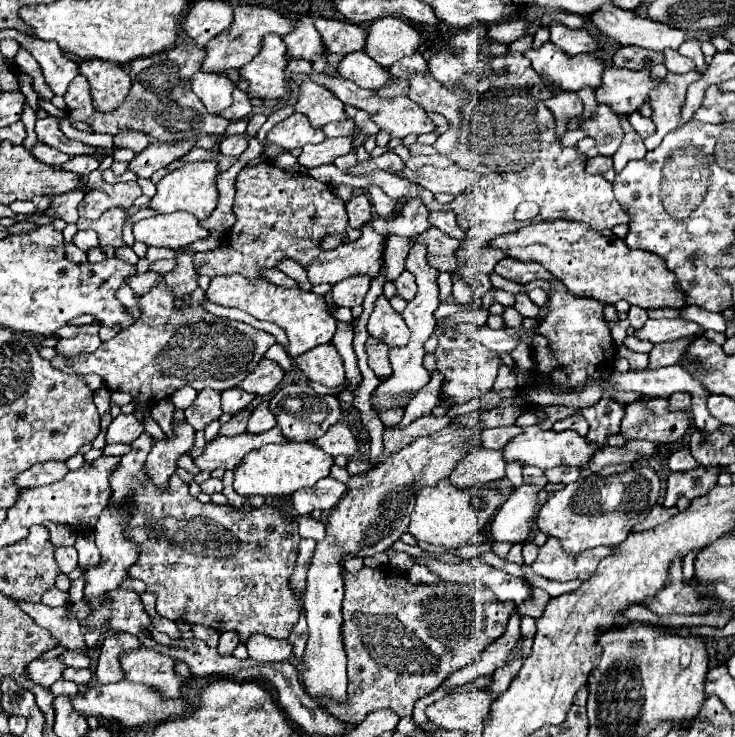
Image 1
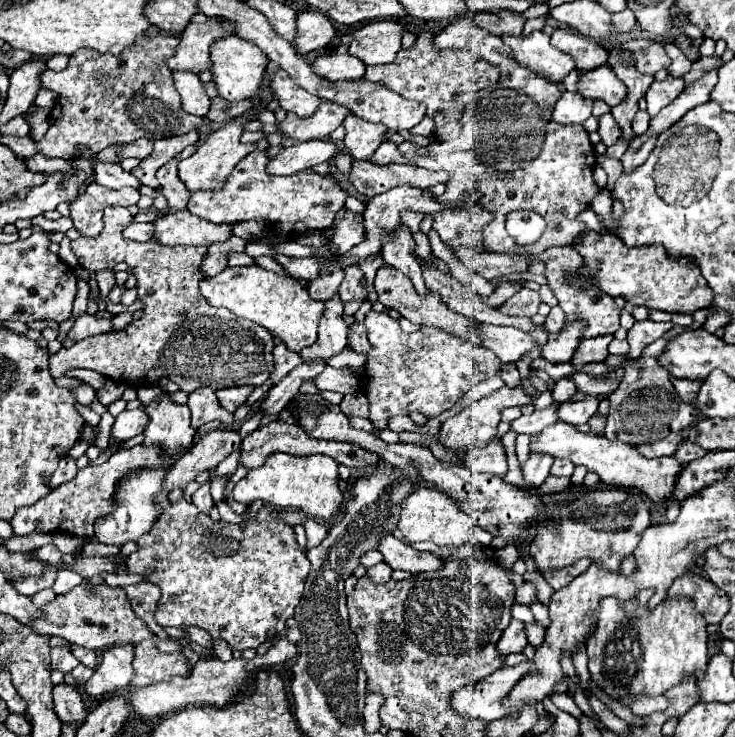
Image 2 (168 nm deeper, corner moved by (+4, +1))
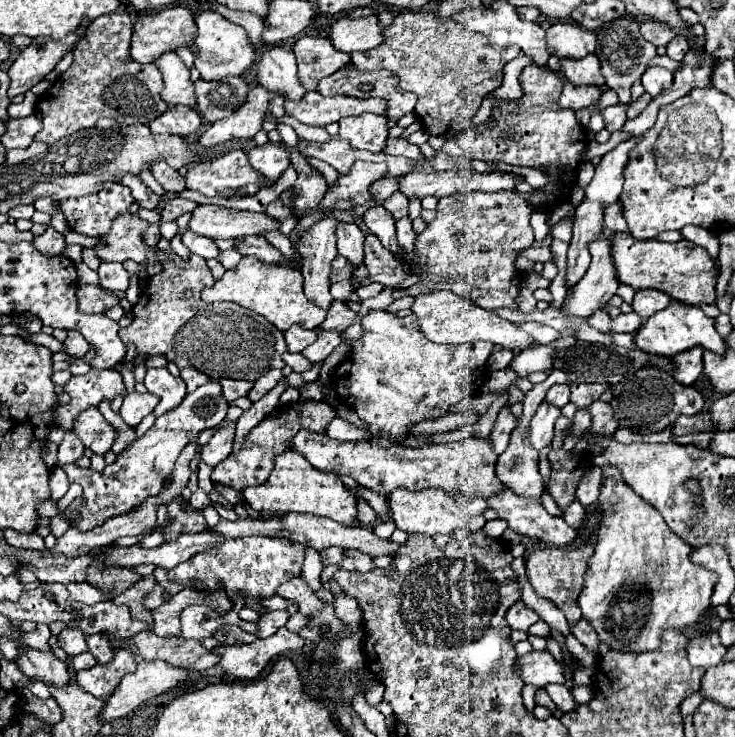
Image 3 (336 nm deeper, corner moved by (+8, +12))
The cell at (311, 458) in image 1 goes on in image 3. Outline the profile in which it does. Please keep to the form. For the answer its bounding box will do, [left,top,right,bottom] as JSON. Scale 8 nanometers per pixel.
[242,450,356,526]

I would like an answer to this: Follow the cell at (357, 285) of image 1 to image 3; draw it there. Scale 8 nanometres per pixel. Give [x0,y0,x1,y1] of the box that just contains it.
[330,256,354,282]

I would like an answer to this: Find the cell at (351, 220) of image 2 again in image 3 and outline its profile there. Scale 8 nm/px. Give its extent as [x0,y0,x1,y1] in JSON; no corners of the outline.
[336,222,364,266]

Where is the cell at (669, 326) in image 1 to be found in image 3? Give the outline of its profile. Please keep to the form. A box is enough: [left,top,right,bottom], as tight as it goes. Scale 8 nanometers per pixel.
[612,312,644,334]

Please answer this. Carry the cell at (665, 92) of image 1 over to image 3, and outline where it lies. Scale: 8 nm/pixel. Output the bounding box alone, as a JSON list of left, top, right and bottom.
[642,66,674,98]

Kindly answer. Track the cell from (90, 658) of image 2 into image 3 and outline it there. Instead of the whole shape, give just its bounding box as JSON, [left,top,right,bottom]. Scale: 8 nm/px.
[86,634,112,664]

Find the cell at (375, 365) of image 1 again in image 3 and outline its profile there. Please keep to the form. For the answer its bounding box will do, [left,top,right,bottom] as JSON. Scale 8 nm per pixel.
[322,300,356,334]

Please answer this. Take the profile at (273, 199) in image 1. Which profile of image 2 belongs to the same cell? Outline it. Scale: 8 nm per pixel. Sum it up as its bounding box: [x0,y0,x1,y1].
[187,151,348,236]

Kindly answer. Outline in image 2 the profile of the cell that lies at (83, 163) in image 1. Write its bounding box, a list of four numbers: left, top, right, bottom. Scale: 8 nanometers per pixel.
[24,155,72,175]

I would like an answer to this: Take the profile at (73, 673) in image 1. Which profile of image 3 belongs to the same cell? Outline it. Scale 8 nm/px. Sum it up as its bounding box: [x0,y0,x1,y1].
[72,652,96,672]

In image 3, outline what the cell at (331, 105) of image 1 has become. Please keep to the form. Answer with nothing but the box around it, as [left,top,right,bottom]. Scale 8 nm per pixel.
[258,46,306,100]

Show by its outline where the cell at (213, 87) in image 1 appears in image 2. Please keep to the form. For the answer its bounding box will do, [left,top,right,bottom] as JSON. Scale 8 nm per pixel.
[174,71,210,117]

